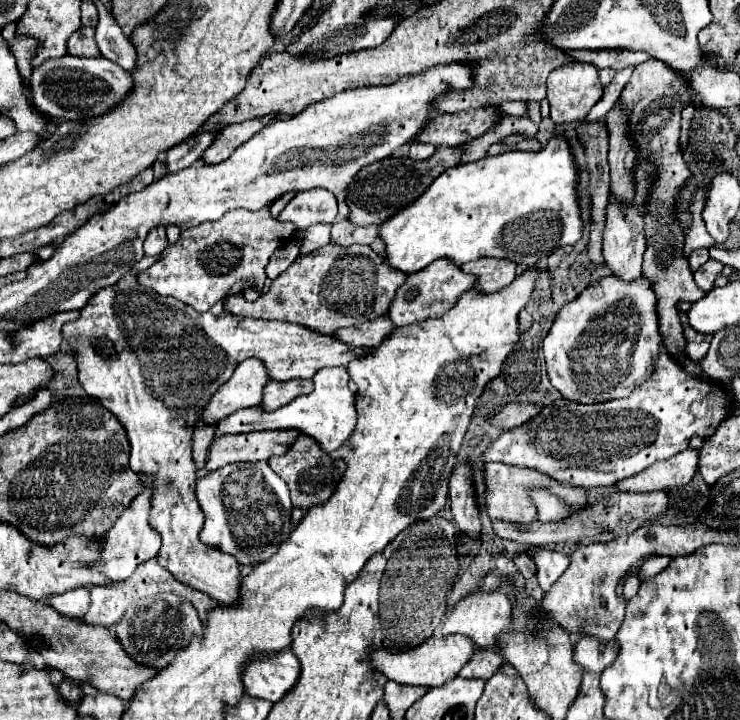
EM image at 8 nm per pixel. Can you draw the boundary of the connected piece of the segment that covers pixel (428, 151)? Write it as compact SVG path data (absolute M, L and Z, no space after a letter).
M411 144L409 148L409 156L413 160L427 160L431 158L431 154L435 154L435 146L429 146L429 144Z

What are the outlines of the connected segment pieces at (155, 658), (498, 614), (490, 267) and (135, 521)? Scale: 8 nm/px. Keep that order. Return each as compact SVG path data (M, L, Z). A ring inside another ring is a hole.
M159 594L153 598L143 598L135 606L125 610L125 616L115 624L115 636L123 650L139 664L147 668L165 668L175 654L189 644L197 634L203 634L203 622L197 616L197 610L185 598L175 594Z
M503 592L469 594L451 612L445 614L443 636L463 634L463 636L471 638L475 642L475 646L479 646L479 648L497 648L499 646L499 636L509 630L511 612L513 612L513 602Z
M479 258L475 262L465 262L459 266L463 272L469 272L477 278L473 286L481 294L493 294L505 286L509 286L515 278L515 262L499 260L499 258Z
M145 488L127 508L125 512L119 516L119 520L115 522L115 526L103 536L105 548L101 552L101 558L97 562L93 562L91 566L97 568L99 572L103 572L105 576L109 576L113 582L121 582L125 578L129 578L135 568L151 558L157 556L161 540L159 534L149 526L147 516L149 516L149 500L151 500L151 490Z

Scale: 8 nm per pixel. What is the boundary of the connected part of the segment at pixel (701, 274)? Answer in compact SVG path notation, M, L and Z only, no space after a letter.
M707 260L697 272L695 272L695 282L701 290L709 292L713 288L713 280L717 278L717 274L723 270L723 264L717 260Z

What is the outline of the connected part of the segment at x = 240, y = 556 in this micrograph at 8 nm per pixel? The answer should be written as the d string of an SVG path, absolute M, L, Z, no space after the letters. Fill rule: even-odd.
M267 462L227 464L197 480L195 496L205 514L201 542L235 556L241 564L259 564L271 558L277 546L291 534L291 510L287 484Z

